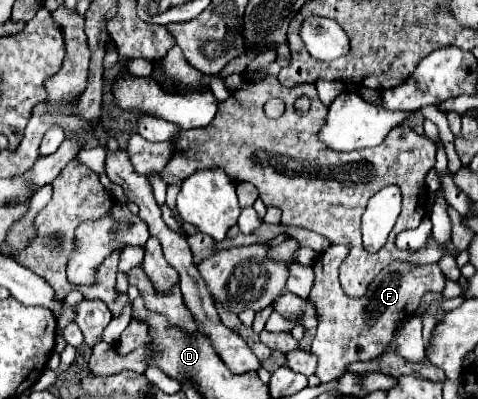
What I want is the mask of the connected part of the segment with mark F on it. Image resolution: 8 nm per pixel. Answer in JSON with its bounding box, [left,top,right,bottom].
[309,245,447,383]

